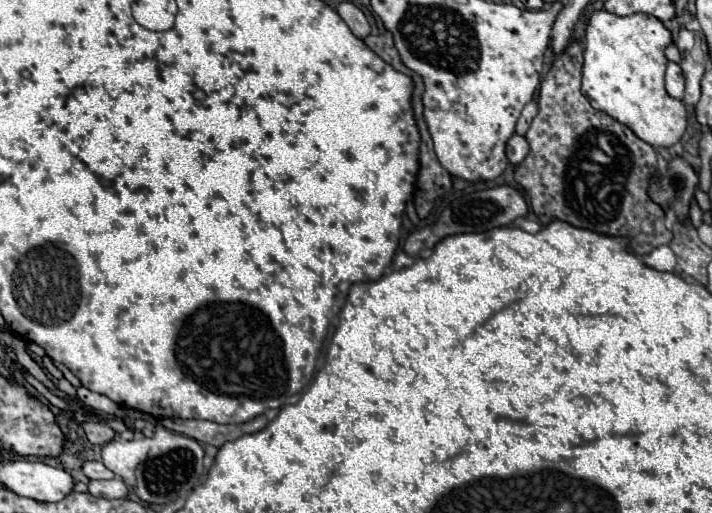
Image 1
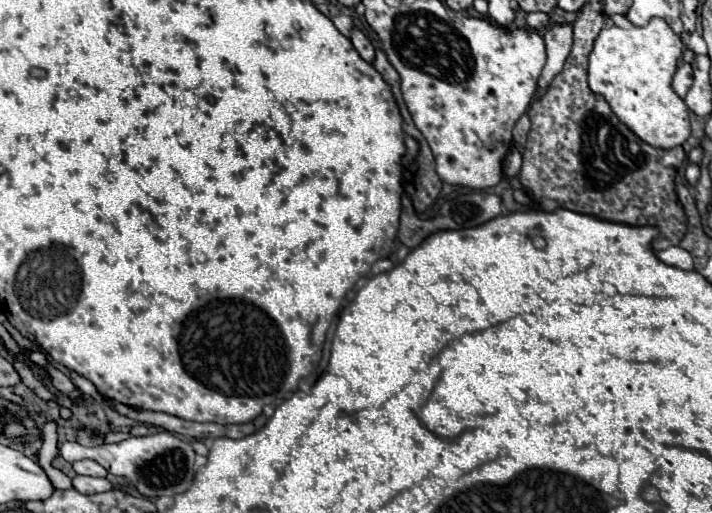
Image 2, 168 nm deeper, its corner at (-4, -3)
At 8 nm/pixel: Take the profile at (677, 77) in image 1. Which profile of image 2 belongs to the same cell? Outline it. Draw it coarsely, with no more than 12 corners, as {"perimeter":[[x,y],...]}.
{"perimeter":[[681,63],[673,77],[673,89],[683,97],[693,85],[693,69]]}

